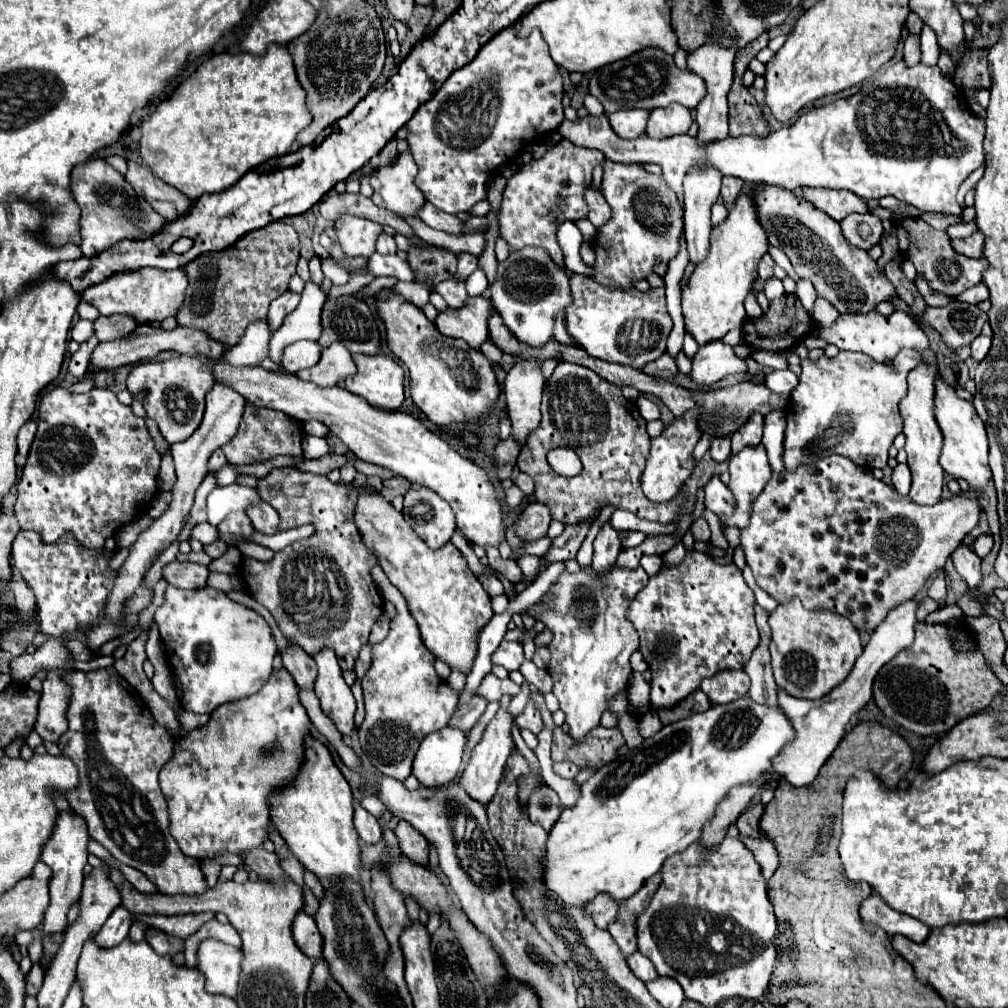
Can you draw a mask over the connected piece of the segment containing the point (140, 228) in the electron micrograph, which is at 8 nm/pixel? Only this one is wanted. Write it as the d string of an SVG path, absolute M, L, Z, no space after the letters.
M90 159L72 169L72 195L82 209L80 249L86 257L96 257L124 239L150 239L168 223L144 197L134 195L134 189L130 189L124 175L120 175L104 159Z

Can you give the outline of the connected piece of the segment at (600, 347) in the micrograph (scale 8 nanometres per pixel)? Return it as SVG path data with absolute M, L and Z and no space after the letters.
M572 275L570 289L574 303L566 309L566 329L584 351L604 361L642 369L666 351L666 339L672 331L672 319L666 311L664 289L622 291L598 285L586 275Z

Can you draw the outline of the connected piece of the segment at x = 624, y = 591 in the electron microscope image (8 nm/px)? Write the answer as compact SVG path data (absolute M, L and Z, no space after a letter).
M614 567L608 577L596 577L592 569L576 575L562 573L542 599L550 609L538 619L554 633L550 643L552 661L548 667L554 681L552 693L566 713L566 723L570 727L568 735L574 743L584 741L586 733L600 725L608 697L626 687L632 675L630 655L638 649L640 637L628 619L628 609L636 593L646 587L646 581L648 575L642 567L634 571Z

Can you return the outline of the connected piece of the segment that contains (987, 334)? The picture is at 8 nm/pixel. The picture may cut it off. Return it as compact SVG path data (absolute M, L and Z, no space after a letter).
M986 323L984 329L982 329L982 333L972 341L972 359L980 363L980 361L988 355L990 345L992 345L992 329L990 329L990 325Z

